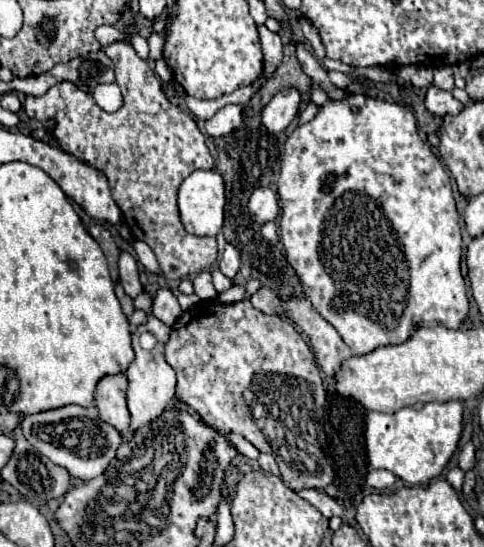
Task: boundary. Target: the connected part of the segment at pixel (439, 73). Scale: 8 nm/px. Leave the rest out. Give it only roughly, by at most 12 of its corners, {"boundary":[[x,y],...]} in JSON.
{"boundary":[[448,65],[434,67],[434,85],[454,89],[454,75]]}

